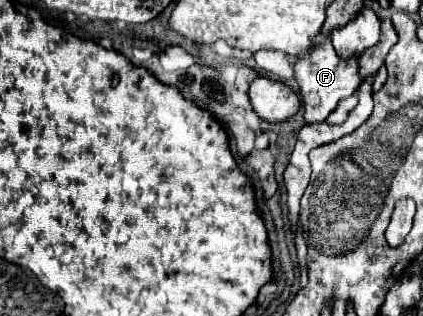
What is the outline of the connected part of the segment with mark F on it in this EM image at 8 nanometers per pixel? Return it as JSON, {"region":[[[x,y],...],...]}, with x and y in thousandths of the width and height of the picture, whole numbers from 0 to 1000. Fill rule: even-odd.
{"region":[[[747,136],[695,206],[695,250],[709,275],[714,345],[723,389],[761,389],[809,313],[827,307],[846,282],[846,193],[809,193],[780,136]]]}

